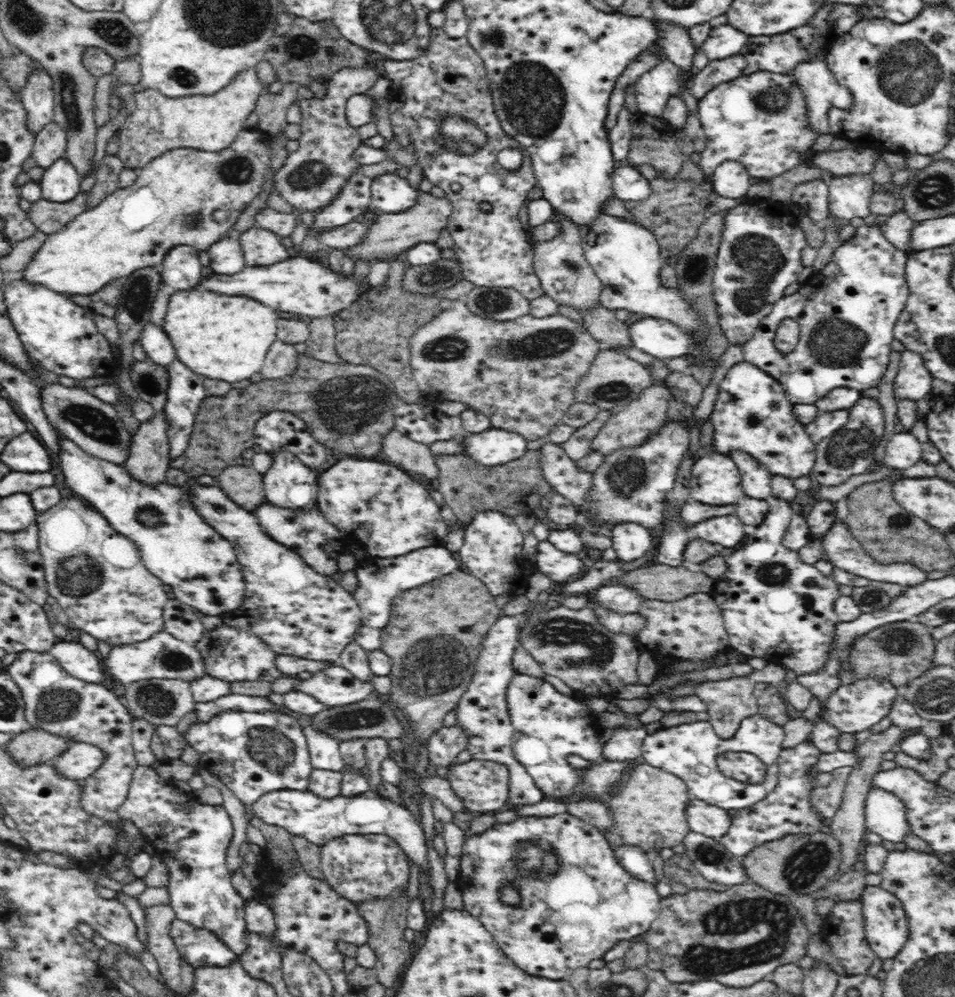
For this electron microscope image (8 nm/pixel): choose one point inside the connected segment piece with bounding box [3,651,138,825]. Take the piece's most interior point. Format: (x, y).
(59, 703)

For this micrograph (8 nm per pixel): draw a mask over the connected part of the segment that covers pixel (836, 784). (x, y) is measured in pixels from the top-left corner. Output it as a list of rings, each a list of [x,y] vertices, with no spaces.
[[[847,778],[832,779],[826,786],[816,787],[811,791],[811,802],[814,811],[820,815],[820,821],[825,818],[833,818],[844,798],[844,790]]]

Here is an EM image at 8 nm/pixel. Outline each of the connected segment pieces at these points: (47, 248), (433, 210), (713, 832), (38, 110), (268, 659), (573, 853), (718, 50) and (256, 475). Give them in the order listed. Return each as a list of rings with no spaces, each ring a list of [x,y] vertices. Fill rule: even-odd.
[[[244,130],[240,131],[239,135],[234,139],[234,142],[223,151],[206,152],[198,151],[194,148],[175,148],[168,151],[159,157],[152,159],[147,167],[137,170],[136,181],[125,189],[118,189],[113,194],[109,194],[106,198],[100,201],[100,204],[84,211],[82,214],[75,216],[72,221],[69,221],[59,232],[48,234],[46,242],[40,246],[40,250],[34,254],[34,258],[28,262],[28,266],[24,268],[24,282],[32,283],[34,286],[46,287],[50,291],[56,291],[62,296],[96,296],[98,290],[102,290],[108,282],[116,282],[121,284],[123,280],[128,278],[132,272],[138,271],[144,267],[160,267],[163,258],[172,248],[180,245],[194,246],[199,251],[206,250],[208,246],[218,242],[220,236],[224,232],[228,232],[236,220],[240,220],[240,214],[244,212],[244,208],[248,208],[248,204],[252,204],[252,200],[256,200],[256,196],[264,196],[264,188],[268,188],[268,168],[271,167],[272,152],[268,147],[270,134],[260,130]]]
[[[419,191],[417,203],[411,209],[396,214],[377,213],[376,219],[367,223],[367,236],[358,246],[344,249],[344,254],[350,254],[352,260],[388,260],[397,254],[404,254],[409,248],[420,243],[434,243],[440,232],[447,228],[454,206],[447,197],[434,197],[430,193]]]
[[[692,798],[687,804],[686,815],[690,831],[716,840],[728,832],[731,823],[726,810],[696,798]]]
[[[46,70],[35,71],[21,91],[21,100],[27,110],[27,128],[40,132],[41,128],[53,120],[53,81]]]
[[[225,624],[211,631],[205,630],[201,637],[202,642],[195,644],[204,658],[204,672],[214,678],[226,682],[242,682],[244,680],[275,680],[284,674],[276,666],[277,654],[271,646],[266,645],[260,637],[250,630],[235,628],[234,625]]]
[[[568,811],[549,817],[518,817],[510,823],[496,823],[492,828],[470,836],[464,841],[460,862],[460,876],[456,883],[461,890],[465,910],[475,916],[484,925],[484,928],[488,929],[488,932],[491,932],[500,950],[504,950],[506,956],[512,959],[512,962],[516,963],[520,970],[526,971],[528,975],[534,975],[542,979],[568,979],[577,968],[587,967],[589,962],[597,958],[602,959],[604,953],[608,952],[616,942],[639,939],[660,916],[662,898],[655,885],[628,873],[615,857],[615,850],[606,841],[604,832],[591,824],[581,821],[576,816],[572,816]],[[508,882],[509,884],[513,882],[519,888],[521,896],[519,905],[502,903],[502,899],[498,895],[498,889],[502,888],[504,884],[508,884]]]
[[[726,23],[713,28],[702,48],[708,61],[723,60],[739,54],[745,48],[748,38],[748,34]]]
[[[231,464],[216,479],[226,496],[248,513],[265,502],[263,475],[252,466]]]

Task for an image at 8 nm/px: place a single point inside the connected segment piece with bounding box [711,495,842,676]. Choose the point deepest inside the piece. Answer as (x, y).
(776, 607)

